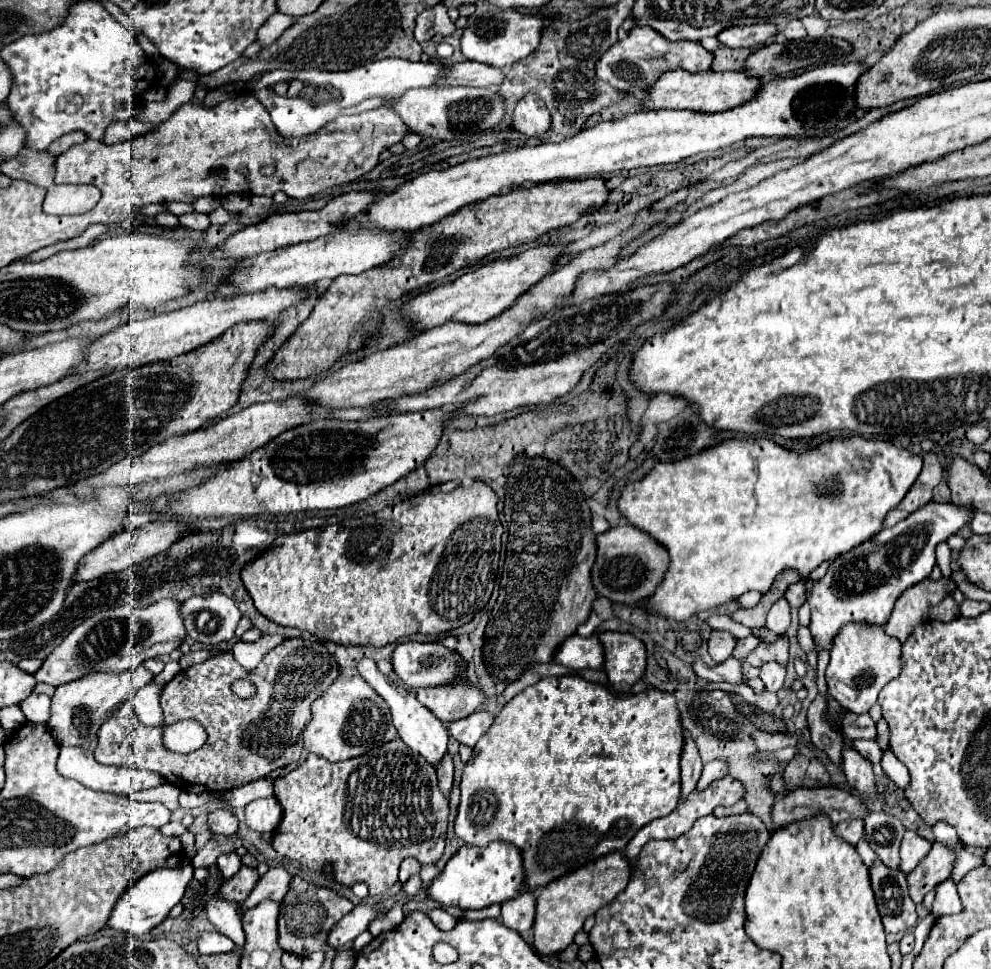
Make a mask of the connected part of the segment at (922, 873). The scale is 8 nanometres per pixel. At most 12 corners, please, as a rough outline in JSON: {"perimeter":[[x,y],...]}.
{"perimeter":[[943,843],[907,875],[915,903],[953,869],[953,851]]}

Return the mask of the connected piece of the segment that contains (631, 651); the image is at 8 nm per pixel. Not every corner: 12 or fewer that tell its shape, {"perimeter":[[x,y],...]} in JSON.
{"perimeter":[[601,631],[603,669],[617,691],[645,673],[645,645]]}

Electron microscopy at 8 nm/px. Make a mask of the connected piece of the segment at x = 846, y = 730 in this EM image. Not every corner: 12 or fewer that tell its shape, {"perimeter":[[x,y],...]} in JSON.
{"perimeter":[[841,711],[841,731],[847,739],[875,739],[875,721]]}

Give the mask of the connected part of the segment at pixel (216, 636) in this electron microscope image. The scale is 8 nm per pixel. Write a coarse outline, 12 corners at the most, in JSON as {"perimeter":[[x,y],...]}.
{"perimeter":[[223,593],[189,597],[179,609],[187,635],[229,641],[241,619]]}

